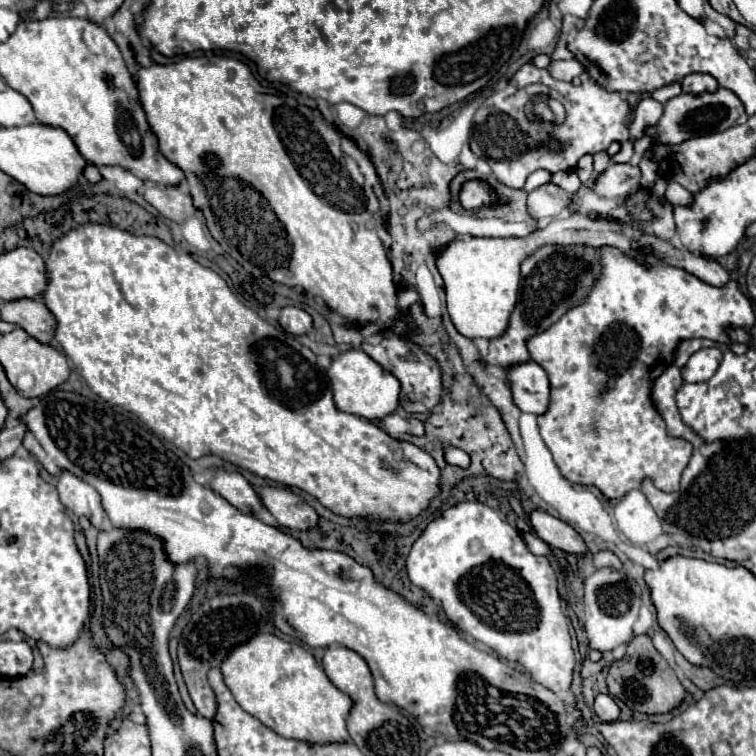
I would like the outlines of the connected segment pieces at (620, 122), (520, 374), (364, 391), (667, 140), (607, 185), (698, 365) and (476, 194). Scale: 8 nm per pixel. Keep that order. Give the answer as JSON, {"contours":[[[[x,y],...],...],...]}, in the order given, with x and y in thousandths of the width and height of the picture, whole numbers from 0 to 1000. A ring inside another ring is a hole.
{"contours":[[[[693,85],[667,119],[646,127],[630,146],[622,172],[622,198],[648,217],[664,243],[690,249],[696,235],[712,222],[725,228],[759,225],[770,206],[804,198],[810,188],[828,188],[831,167],[825,159],[831,148],[833,138],[820,127],[820,122],[799,119],[780,101],[772,101],[767,114],[757,114],[754,108],[730,103],[725,93]],[[706,122],[709,127],[730,124],[730,130],[741,132],[749,143],[749,159],[743,164],[717,161],[712,156],[701,159],[693,140],[706,130]]],[[[696,479],[696,484],[685,484],[685,489],[672,489],[672,500],[677,503],[680,534],[690,545],[714,550],[725,542],[728,508],[717,484],[709,479]]],[[[466,460],[447,468],[434,487],[434,497],[439,503],[442,532],[452,545],[471,548],[487,556],[503,556],[519,548],[526,537],[526,519],[529,519],[526,500],[519,497],[513,489],[508,489],[497,476],[492,476],[476,460]]],[[[952,116],[944,124],[921,124],[921,127],[902,122],[899,127],[892,127],[878,138],[878,151],[865,164],[865,180],[854,177],[849,185],[844,185],[839,190],[839,201],[847,206],[865,190],[894,193],[894,190],[902,190],[905,185],[913,185],[921,180],[958,175],[974,164],[974,159],[981,148],[984,148],[984,140],[981,140],[979,130],[960,116]]],[[[807,217],[791,235],[786,254],[799,262],[825,262],[847,249],[847,222],[836,217]]],[[[950,460],[923,463],[923,468],[915,468],[910,481],[902,487],[902,497],[907,503],[918,500],[918,505],[931,505],[944,497],[952,476],[955,476],[955,466]]],[[[622,238],[611,246],[608,254],[608,267],[614,275],[635,275],[638,270],[653,267],[653,254],[646,249],[643,241],[635,238]]]]}

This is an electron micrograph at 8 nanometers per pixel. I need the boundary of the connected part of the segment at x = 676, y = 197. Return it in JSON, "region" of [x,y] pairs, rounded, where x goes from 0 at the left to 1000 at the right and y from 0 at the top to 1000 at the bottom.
{"region":[[[886,241],[884,251],[881,251],[881,262],[886,262],[886,267],[892,272],[915,272],[918,262],[910,251],[905,251],[897,241]]]}

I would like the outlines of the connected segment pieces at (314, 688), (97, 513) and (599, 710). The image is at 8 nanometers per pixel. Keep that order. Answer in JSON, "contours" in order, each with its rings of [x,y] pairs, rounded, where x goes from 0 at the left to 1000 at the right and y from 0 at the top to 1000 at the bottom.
{"contours":[[[[339,839],[336,849],[315,854],[291,886],[312,929],[365,971],[407,984],[463,981],[458,950],[468,929],[434,899],[402,854],[376,849],[360,839]]],[[[82,624],[77,630],[77,653],[79,653],[79,664],[98,680],[114,680],[119,685],[119,690],[127,698],[138,698],[138,672],[132,667],[132,656],[130,651],[114,640],[111,635],[101,632],[93,624]]],[[[794,918],[786,926],[786,942],[796,955],[815,955],[820,950],[820,937],[804,918]]]]}

